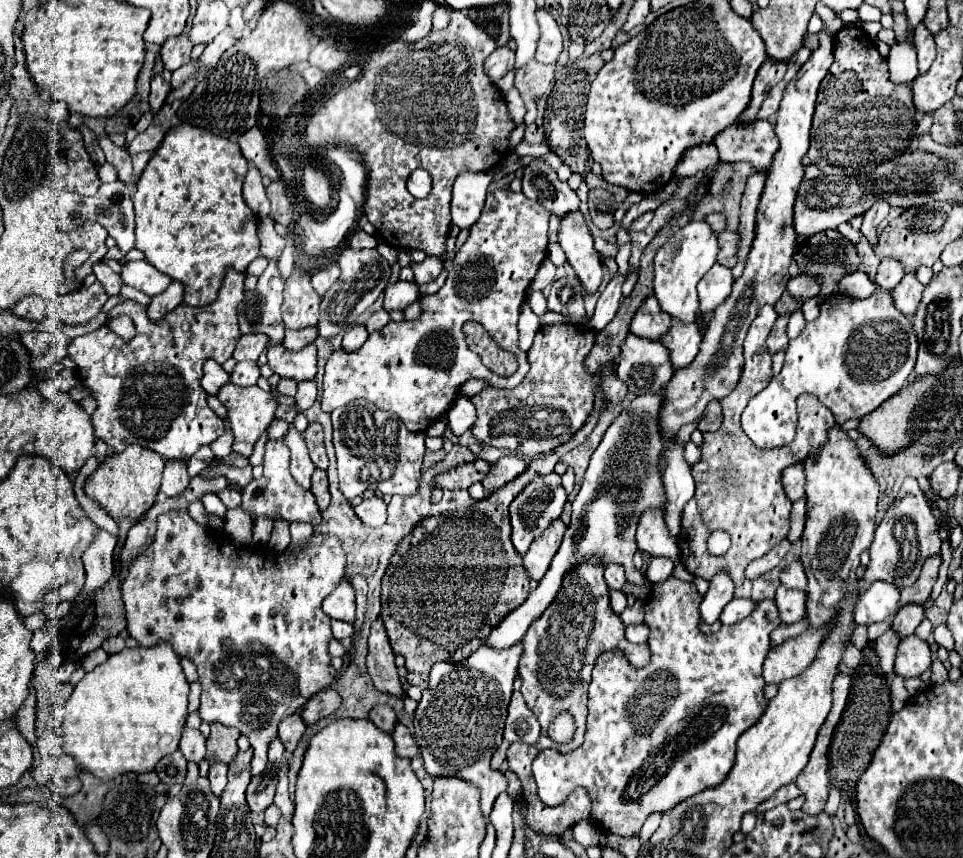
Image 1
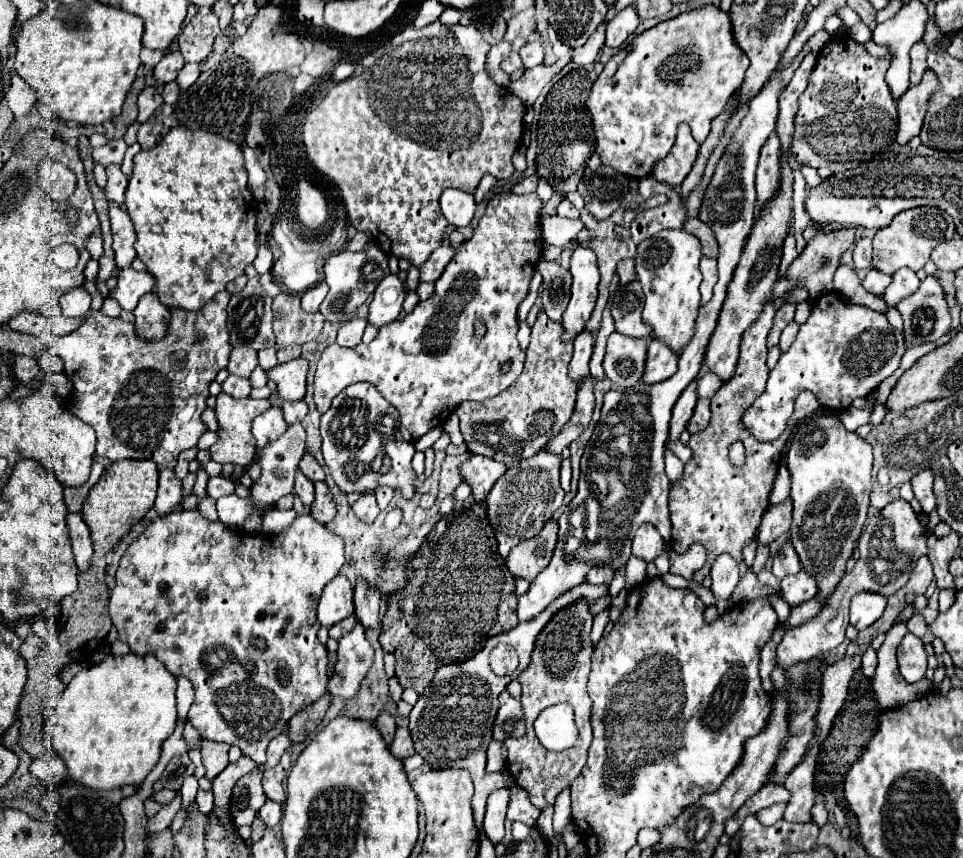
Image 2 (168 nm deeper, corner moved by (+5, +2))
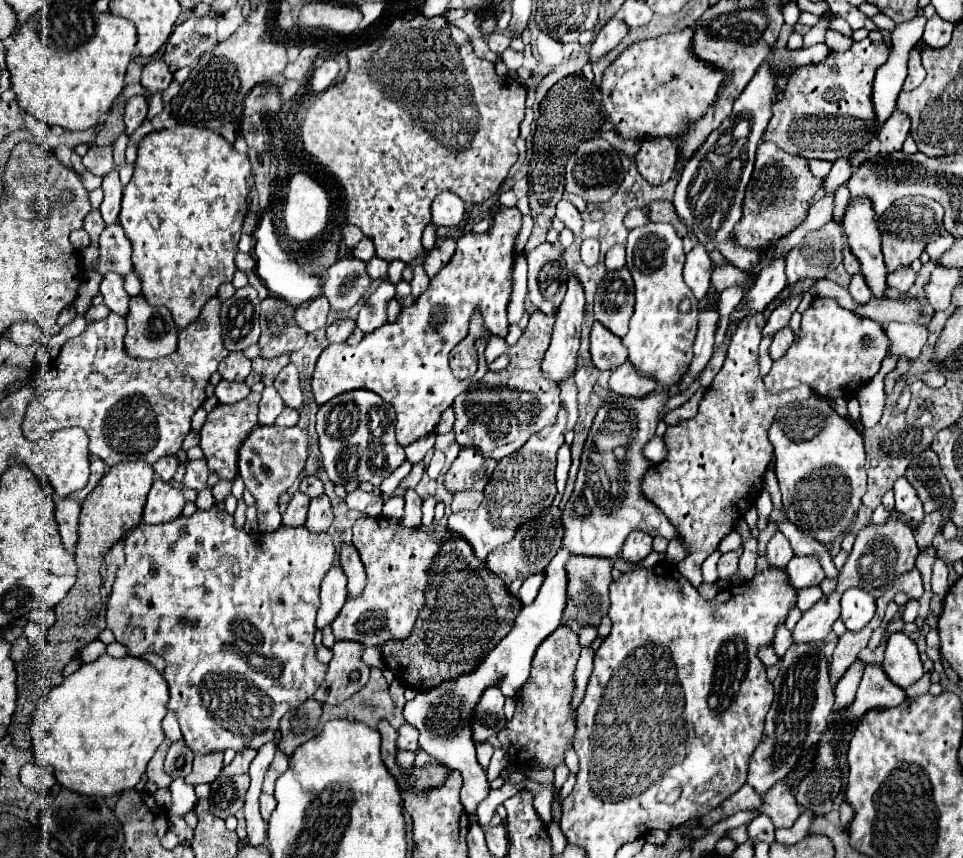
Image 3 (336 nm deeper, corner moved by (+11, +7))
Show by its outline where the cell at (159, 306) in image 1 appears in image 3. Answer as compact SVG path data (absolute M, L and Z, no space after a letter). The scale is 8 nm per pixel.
M137 295L129 303L125 349L133 357L159 359L177 347L177 325L169 309L153 307Z

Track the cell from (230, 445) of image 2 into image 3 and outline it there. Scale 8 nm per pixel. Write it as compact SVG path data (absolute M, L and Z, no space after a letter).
M251 393L243 401L237 401L233 405L215 405L213 411L207 415L207 421L201 429L201 443L199 447L205 453L205 459L209 463L209 469L215 469L221 479L235 479L237 475L237 457L239 457L239 447L247 439L247 435L257 427L257 405L259 405L261 395Z

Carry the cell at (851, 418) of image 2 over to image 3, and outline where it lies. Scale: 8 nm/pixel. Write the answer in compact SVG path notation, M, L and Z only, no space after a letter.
M885 323L883 325L887 337L891 339L891 353L899 353L901 357L913 361L921 347L927 341L925 325L901 325L901 323Z

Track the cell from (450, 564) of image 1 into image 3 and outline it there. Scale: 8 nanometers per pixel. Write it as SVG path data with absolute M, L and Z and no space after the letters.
M449 531L449 537L443 539L429 571L425 605L419 611L421 615L411 635L401 641L387 641L379 647L395 679L415 691L431 689L433 685L441 685L445 677L475 669L485 653L509 633L521 611L521 601L507 591L505 583L489 571L485 561L475 559L473 547L455 531Z

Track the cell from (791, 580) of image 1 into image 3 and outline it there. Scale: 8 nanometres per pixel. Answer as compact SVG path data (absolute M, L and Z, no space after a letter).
M777 531L771 537L771 541L767 543L767 561L769 561L769 565L777 567L777 569L783 569L793 555L795 553L793 553L793 549L789 545L789 539L783 533Z

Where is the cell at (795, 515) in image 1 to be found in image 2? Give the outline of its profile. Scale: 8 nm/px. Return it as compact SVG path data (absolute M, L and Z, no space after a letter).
M789 498L777 506L769 506L767 514L763 514L757 542L771 544L781 534L787 534L789 526L791 526L791 512L793 512L793 502Z

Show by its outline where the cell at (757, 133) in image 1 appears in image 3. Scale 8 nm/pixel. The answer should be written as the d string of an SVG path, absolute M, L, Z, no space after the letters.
M761 141L757 147L757 161L749 189L745 193L745 211L741 225L737 225L735 241L743 247L761 247L769 241L785 237L805 217L813 195L821 187L821 179L813 177L803 157L791 157L771 141Z

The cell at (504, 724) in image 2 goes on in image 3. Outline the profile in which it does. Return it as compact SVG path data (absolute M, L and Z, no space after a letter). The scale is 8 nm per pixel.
M497 687L485 689L475 713L473 713L473 739L477 743L487 741L491 735L497 735L505 729L507 717L503 713L505 695Z

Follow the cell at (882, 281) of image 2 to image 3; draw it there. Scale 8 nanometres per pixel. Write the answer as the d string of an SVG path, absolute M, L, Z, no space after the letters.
M857 273L857 275L851 279L849 293L851 293L853 299L859 301L859 303L867 303L867 301L873 297L873 293L869 291L869 285L867 285L867 281L865 281L865 277L863 277L861 273Z

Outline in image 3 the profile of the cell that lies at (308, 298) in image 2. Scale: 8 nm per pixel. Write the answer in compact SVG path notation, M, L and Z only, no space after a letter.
M317 297L309 303L303 303L301 307L295 309L295 321L307 331L307 333L313 333L315 329L323 327L325 325L325 319L327 319L327 313L329 313L329 301L327 297Z

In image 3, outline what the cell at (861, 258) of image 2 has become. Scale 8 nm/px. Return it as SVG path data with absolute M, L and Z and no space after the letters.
M849 247L843 249L843 263L845 263L847 273L851 273L851 275L855 275L855 273L861 271L861 263L859 263L859 259L853 255L853 251Z

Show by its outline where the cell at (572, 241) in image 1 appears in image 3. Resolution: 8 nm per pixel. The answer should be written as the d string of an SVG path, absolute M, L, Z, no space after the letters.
M569 273L569 287L561 307L557 309L551 345L543 359L545 377L551 377L551 381L561 381L565 373L575 371L583 315L585 315L585 291L581 281L573 273Z

